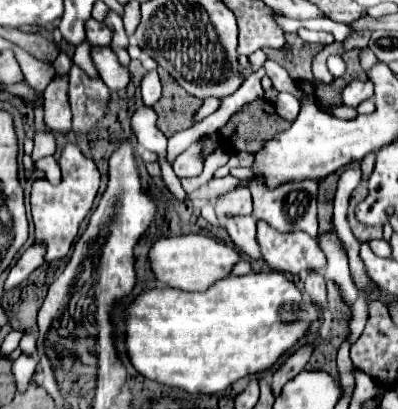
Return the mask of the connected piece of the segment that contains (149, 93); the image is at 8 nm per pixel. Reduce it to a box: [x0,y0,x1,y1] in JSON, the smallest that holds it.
[141,71,161,107]

